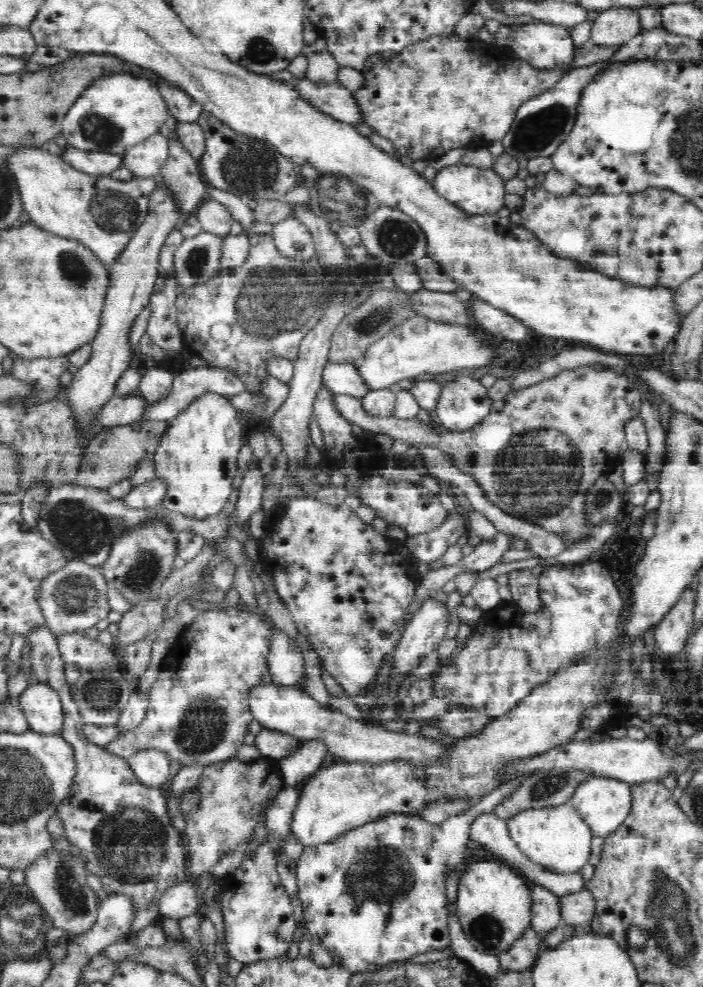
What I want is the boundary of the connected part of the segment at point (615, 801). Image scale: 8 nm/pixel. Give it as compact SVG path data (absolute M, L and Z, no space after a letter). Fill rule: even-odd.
M592 777L578 785L569 802L591 828L593 836L605 839L617 831L630 814L632 802L630 788L631 785L619 780Z

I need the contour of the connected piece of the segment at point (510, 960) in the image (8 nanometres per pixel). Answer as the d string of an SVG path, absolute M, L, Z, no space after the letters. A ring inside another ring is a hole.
M530 929L528 935L518 942L512 951L499 956L500 966L502 969L508 968L514 971L530 971L538 958L538 952L540 952L540 939Z

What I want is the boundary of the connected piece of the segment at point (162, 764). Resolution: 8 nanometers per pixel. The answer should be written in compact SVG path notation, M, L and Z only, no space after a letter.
M158 751L139 752L128 760L128 767L140 785L167 790L170 784L170 760Z

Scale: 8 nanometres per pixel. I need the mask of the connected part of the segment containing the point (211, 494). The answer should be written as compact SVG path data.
M204 396L190 409L182 412L175 421L170 422L172 428L161 442L154 463L156 478L168 483L168 492L161 502L166 510L188 519L204 520L216 516L232 500L231 494L236 487L234 482L238 474L238 454L244 446L243 438L248 436L248 429L240 424L236 410L228 402L228 399Z

